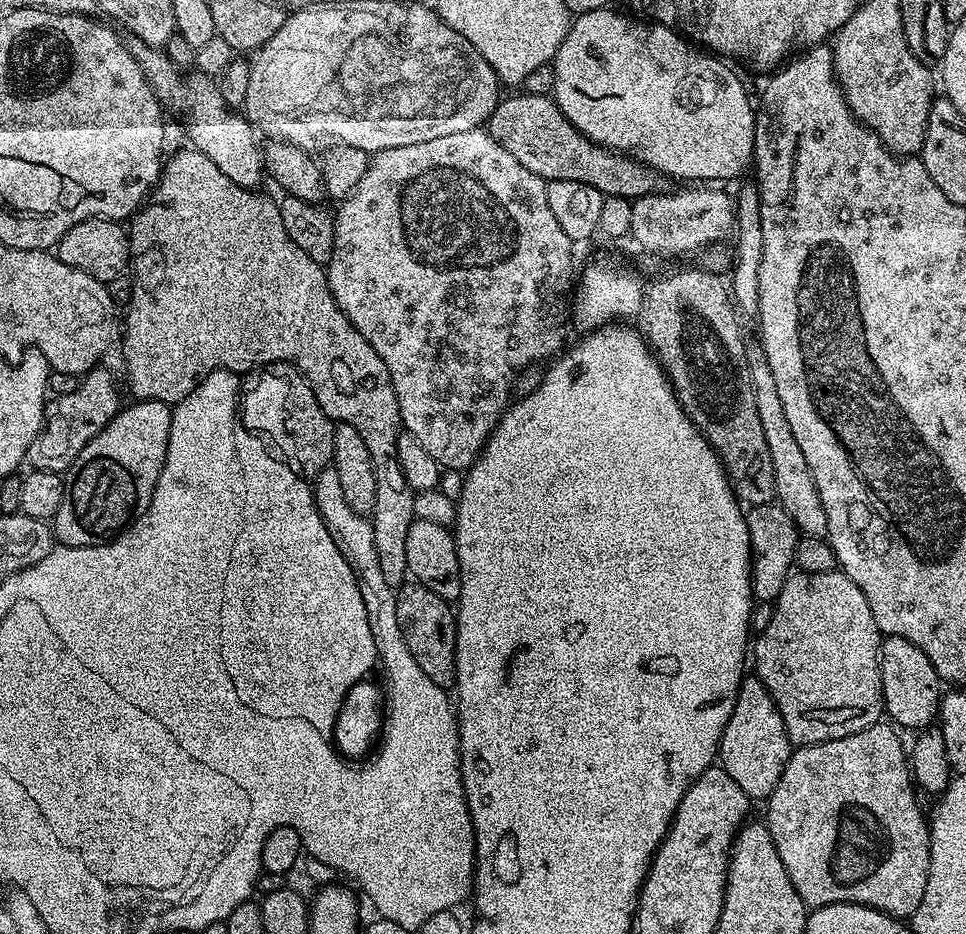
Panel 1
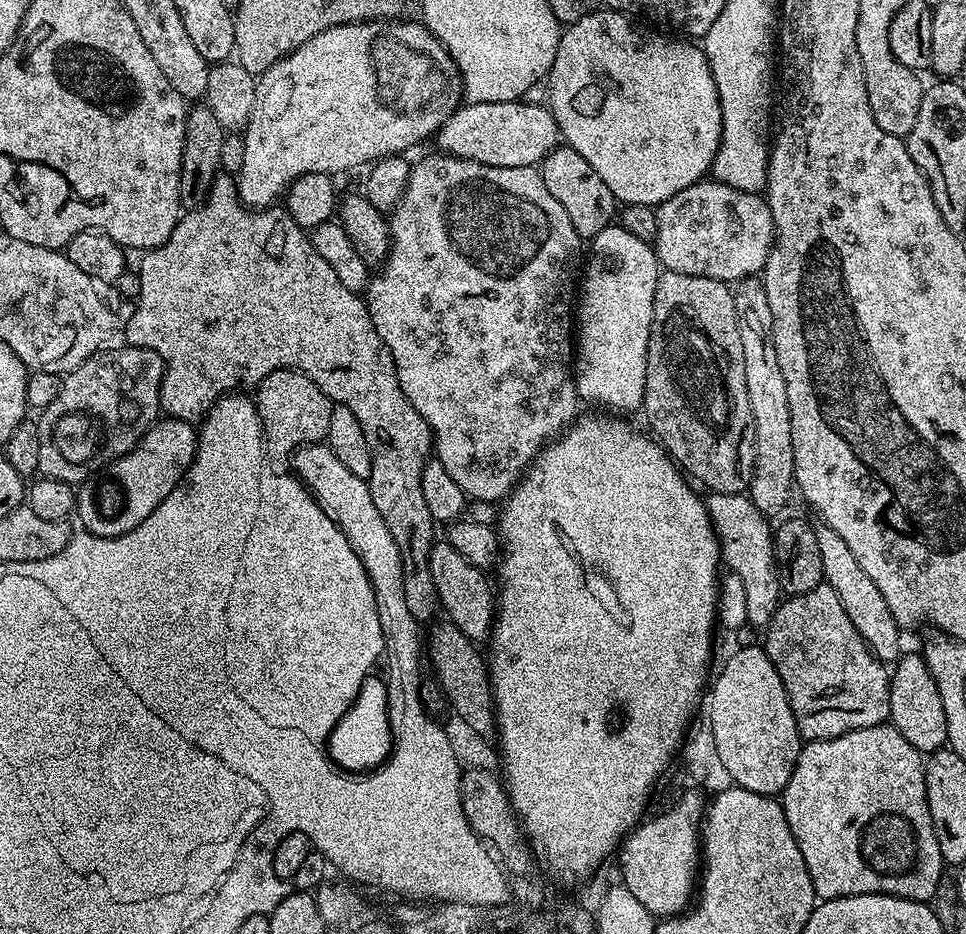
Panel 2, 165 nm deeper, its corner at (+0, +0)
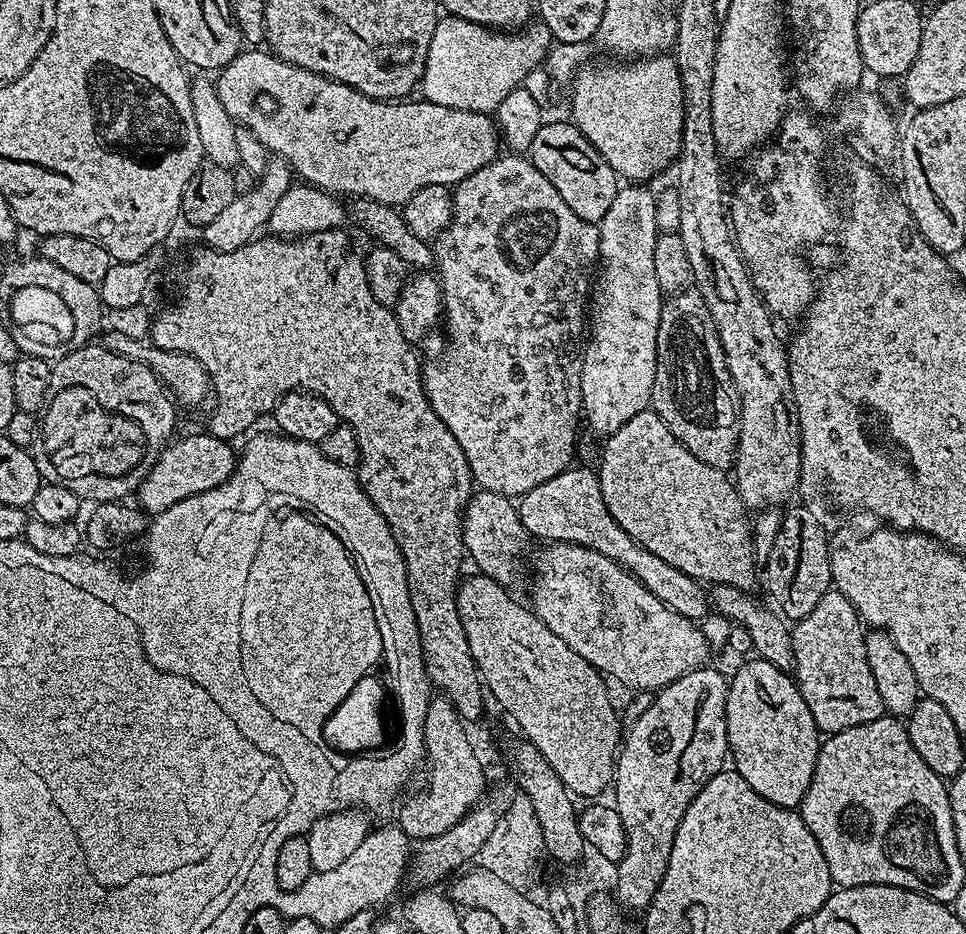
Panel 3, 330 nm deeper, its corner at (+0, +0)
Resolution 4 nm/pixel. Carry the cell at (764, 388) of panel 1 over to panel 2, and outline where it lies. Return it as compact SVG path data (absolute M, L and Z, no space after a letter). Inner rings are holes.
M823 524L817 525L815 529L818 538L818 550L821 551L825 583L828 583L838 594L843 609L850 617L850 622L854 624L859 636L867 643L876 659L884 664L895 663L902 654L902 649L900 649L902 630L897 626L885 598L878 591L878 586L875 586L874 582L867 577L866 570L862 569L854 554L851 553L849 546L834 530Z

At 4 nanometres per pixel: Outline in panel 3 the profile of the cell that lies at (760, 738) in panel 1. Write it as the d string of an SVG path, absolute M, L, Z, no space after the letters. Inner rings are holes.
M748 658L743 662L745 664L730 676L726 698L726 730L731 763L736 763L733 764L735 772L742 774L742 778L746 778L746 782L762 794L762 798L783 808L799 809L814 774L822 733L810 714L810 706L806 706L802 698L800 687L789 673L759 658Z

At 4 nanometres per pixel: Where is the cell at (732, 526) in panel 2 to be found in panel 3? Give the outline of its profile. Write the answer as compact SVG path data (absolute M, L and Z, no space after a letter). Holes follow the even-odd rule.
M651 410L634 414L630 422L613 432L603 444L604 453L598 467L602 498L618 526L630 538L704 586L725 584L741 588L744 592L755 589L758 569L752 549L750 512L736 493L735 483L727 471L698 462L698 458L694 458L694 454L690 454L674 434L670 434L666 422Z

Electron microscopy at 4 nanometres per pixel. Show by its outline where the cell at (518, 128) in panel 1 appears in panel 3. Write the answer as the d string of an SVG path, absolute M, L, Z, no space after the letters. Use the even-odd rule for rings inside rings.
M260 50L241 51L225 68L219 69L220 77L214 80L218 98L222 98L226 114L236 124L252 131L258 142L273 157L283 160L305 185L331 194L345 192L348 198L402 206L426 186L462 183L474 170L482 170L482 166L501 155L502 133L487 112L454 110L423 98L407 102L375 100L341 80L331 80L329 76L319 76L317 72L280 60L271 51L256 51Z

